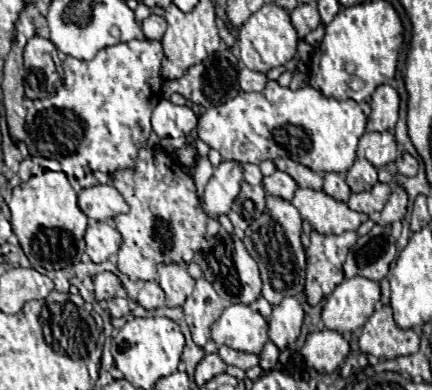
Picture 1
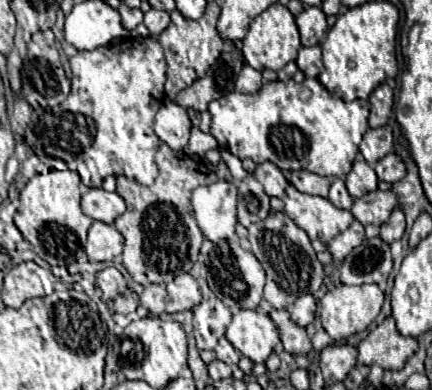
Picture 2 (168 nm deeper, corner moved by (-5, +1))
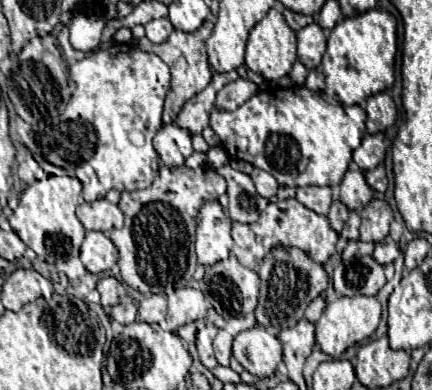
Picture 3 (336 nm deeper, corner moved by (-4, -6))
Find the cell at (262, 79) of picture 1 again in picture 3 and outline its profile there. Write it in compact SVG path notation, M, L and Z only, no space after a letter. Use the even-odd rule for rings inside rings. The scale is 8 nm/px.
M238 78L230 84L226 84L216 98L216 108L222 110L236 110L240 108L248 98L252 98L258 92L258 86L250 82L248 78Z

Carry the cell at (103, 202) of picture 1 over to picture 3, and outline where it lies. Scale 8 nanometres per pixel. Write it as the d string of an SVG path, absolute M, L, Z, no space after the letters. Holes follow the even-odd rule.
M106 198L94 200L94 202L84 202L76 208L78 220L84 224L86 230L100 230L100 232L110 232L112 228L120 228L124 224L124 216L120 208Z

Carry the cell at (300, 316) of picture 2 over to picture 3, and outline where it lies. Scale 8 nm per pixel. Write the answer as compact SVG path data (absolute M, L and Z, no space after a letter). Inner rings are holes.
M316 298L316 300L312 300L312 302L308 304L306 312L304 312L304 318L306 318L308 322L312 322L312 324L314 324L314 322L320 318L320 314L322 314L324 306L326 306L326 302L324 302L322 298Z

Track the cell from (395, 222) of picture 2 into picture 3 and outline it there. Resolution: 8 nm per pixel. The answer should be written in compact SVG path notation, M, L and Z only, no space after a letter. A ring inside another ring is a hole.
M386 236L380 244L376 244L376 250L374 250L374 258L380 262L380 264L390 264L398 258L400 254L400 244L392 238L392 236Z

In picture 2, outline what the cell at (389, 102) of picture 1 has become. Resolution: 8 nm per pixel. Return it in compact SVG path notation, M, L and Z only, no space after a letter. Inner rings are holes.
M381 83L369 97L371 101L371 113L369 113L369 125L371 127L383 127L391 113L393 113L393 89L387 83Z

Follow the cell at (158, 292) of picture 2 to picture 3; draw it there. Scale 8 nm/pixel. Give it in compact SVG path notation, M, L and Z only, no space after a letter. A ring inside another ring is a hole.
M148 294L140 300L140 306L138 306L138 318L142 322L164 322L166 318L166 298L162 294Z

